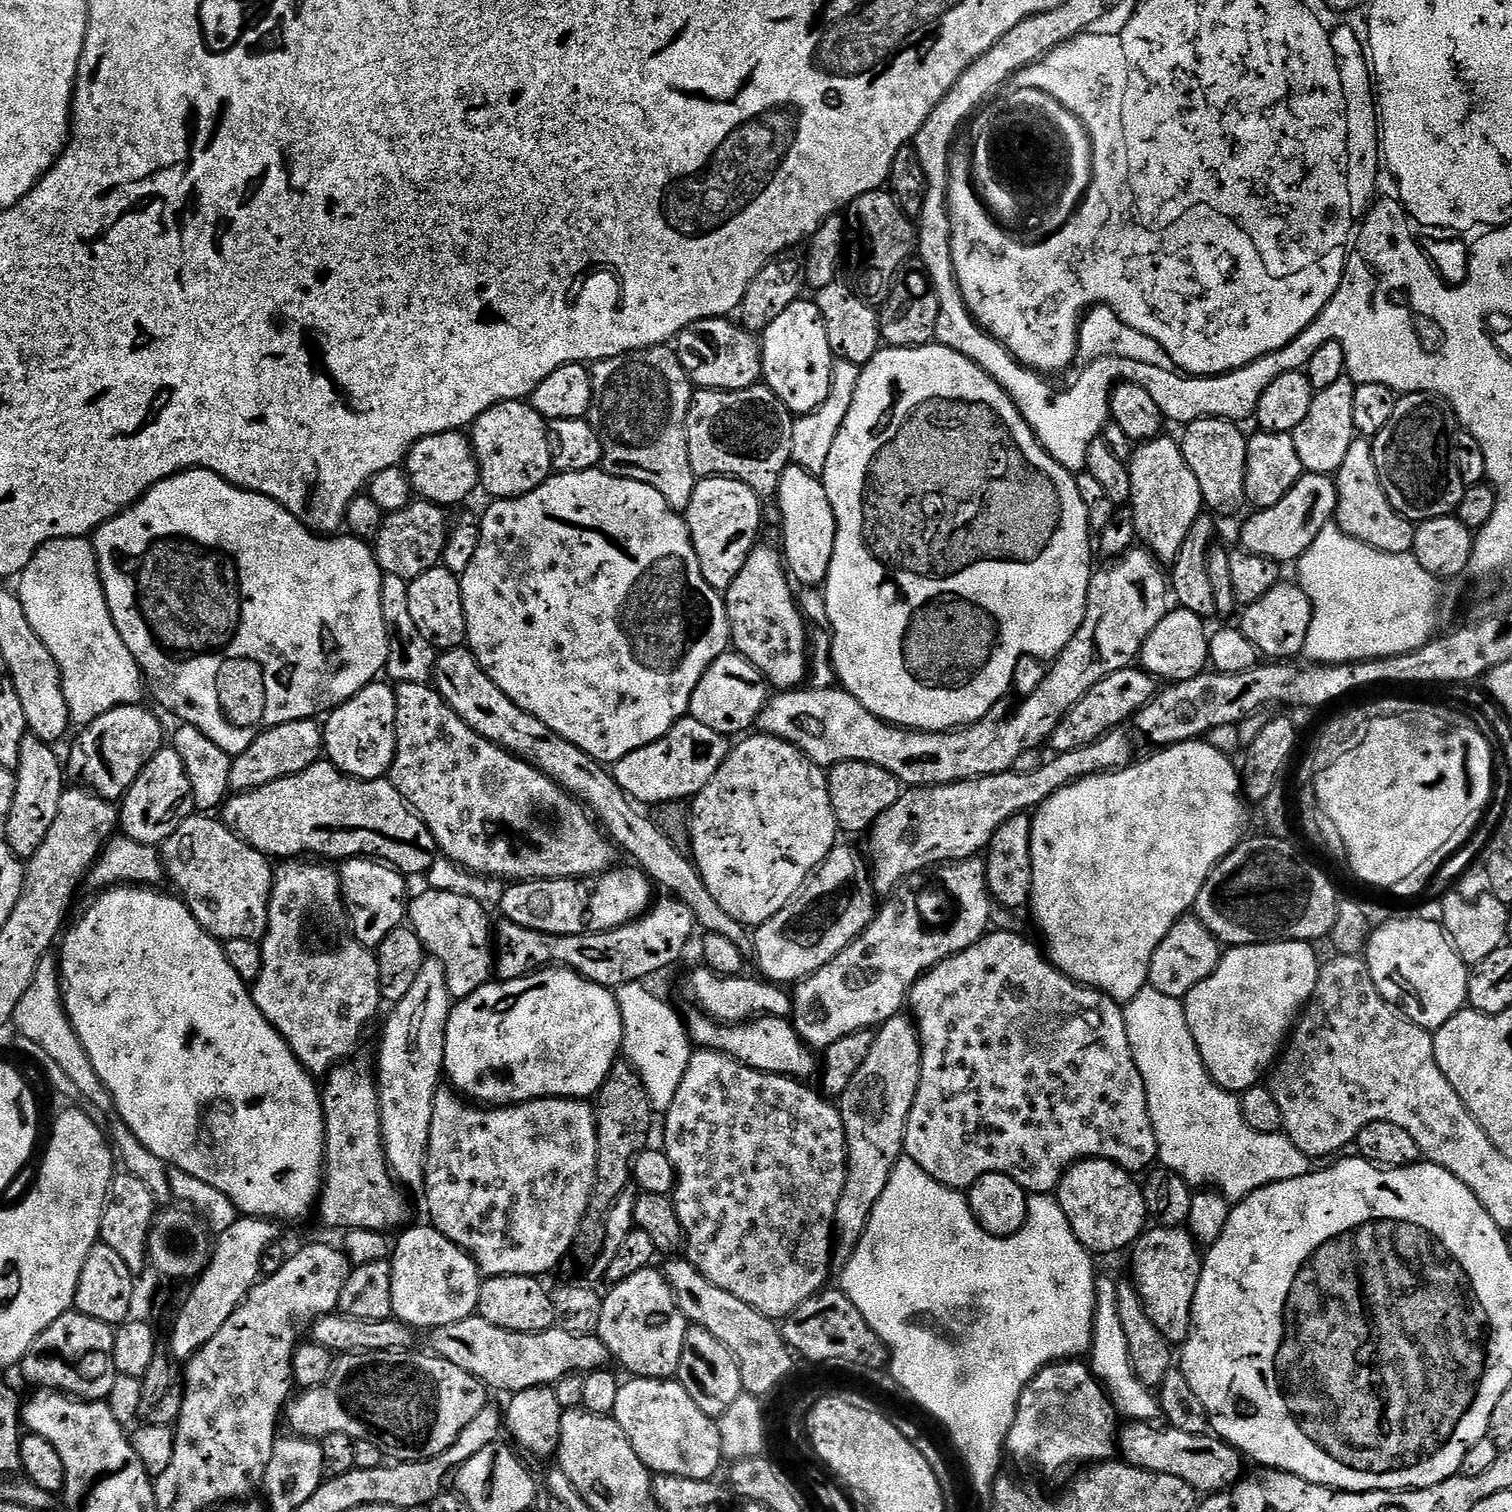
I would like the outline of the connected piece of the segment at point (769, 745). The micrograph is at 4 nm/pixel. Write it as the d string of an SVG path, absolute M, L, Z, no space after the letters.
M748 734L739 741L740 745L729 751L727 758L718 766L718 774L706 782L706 786L691 801L690 811L692 813L692 855L695 868L700 871L702 882L706 882L706 890L714 894L718 906L730 914L738 922L746 926L759 926L765 924L778 910L786 907L795 896L800 894L801 888L808 883L808 877L820 867L820 863L830 854L830 850L838 843L838 829L834 810L830 802L830 790L828 789L828 773L815 764L801 748L795 748L790 742L780 740L777 736L766 736L763 734Z

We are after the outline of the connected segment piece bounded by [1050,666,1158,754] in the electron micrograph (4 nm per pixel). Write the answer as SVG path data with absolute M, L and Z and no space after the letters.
M1133 666L1114 670L1114 674L1102 678L1102 682L1098 682L1098 686L1093 686L1083 696L1082 702L1075 704L1064 715L1062 722L1058 722L1050 741L1050 748L1053 748L1051 751L1059 754L1090 746L1095 740L1114 730L1114 726L1126 722L1134 713L1142 710L1142 706L1146 706L1156 697L1157 691L1156 677L1144 671L1143 667Z

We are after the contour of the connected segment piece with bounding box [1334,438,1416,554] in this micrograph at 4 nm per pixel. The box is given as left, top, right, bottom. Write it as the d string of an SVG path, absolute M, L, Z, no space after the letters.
M1368 438L1352 441L1342 466L1334 474L1336 481L1336 514L1334 522L1350 538L1362 542L1386 554L1409 554L1414 546L1416 524L1407 520L1386 498L1382 482L1378 478L1378 466L1374 466L1374 450Z

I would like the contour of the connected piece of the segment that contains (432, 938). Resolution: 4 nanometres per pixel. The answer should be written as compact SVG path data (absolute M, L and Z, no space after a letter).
M432 888L429 892L420 892L411 897L410 903L408 905L408 914L406 917L407 923L416 931L418 938L424 943L424 951L427 953L431 959L442 962L442 966L446 970L446 982L448 983L448 989L452 995L453 1001L464 1000L470 994L474 994L474 990L481 988L483 984L489 983L494 976L494 940L490 935L490 924L488 928L488 916L484 913L484 908L475 900L472 896L463 896L460 892L439 892L438 889Z

